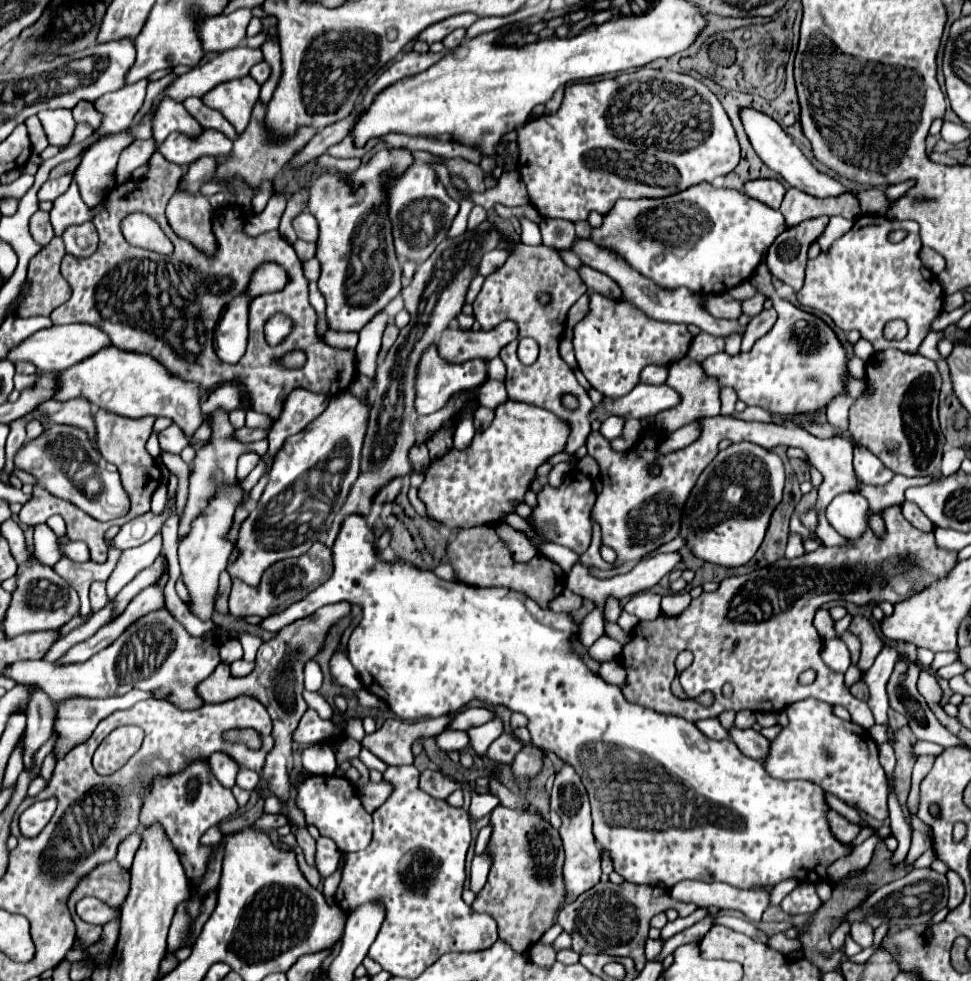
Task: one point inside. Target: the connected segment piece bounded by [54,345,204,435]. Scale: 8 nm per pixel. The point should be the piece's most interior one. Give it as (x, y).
(130, 384)

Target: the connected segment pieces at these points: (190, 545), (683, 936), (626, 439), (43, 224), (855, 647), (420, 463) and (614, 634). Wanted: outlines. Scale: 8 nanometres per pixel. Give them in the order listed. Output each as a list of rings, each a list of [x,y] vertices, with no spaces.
[[[240,485],[236,489],[224,489],[220,495],[216,495],[212,499],[212,503],[208,505],[208,509],[194,519],[192,523],[192,531],[180,541],[178,547],[178,557],[180,557],[180,567],[182,567],[182,577],[184,577],[184,585],[190,591],[192,597],[192,613],[198,615],[202,621],[212,619],[212,601],[214,595],[218,591],[218,575],[220,571],[226,569],[228,565],[228,555],[232,551],[232,543],[222,539],[234,521],[234,511],[236,507],[242,503],[242,489]]]
[[[707,916],[692,927],[671,937],[665,942],[662,953],[660,953],[654,961],[660,961],[660,963],[662,963],[662,961],[664,961],[669,954],[673,953],[677,947],[681,946],[681,944],[684,945],[690,942],[699,942],[714,925],[714,919],[715,918],[712,916]]]
[[[627,419],[624,424],[623,434],[612,441],[612,449],[615,451],[625,451],[634,447],[641,438],[641,432],[643,435],[643,429],[640,426],[640,420]]]
[[[36,211],[30,217],[30,233],[34,237],[34,241],[38,241],[40,245],[48,245],[50,239],[54,237],[52,225],[50,225],[50,217],[46,211]]]
[[[846,631],[846,633],[842,635],[842,639],[844,639],[844,643],[848,645],[848,649],[850,649],[850,653],[852,653],[852,663],[858,663],[858,655],[860,655],[860,641],[858,641],[858,637]]]
[[[414,445],[412,451],[410,451],[410,457],[412,457],[414,471],[418,471],[418,473],[422,473],[430,465],[430,457],[428,457],[428,447],[426,445]]]
[[[604,619],[604,625],[605,634],[618,641],[622,647],[624,647],[624,645],[630,641],[631,635],[624,632],[618,624],[611,624],[606,619]]]

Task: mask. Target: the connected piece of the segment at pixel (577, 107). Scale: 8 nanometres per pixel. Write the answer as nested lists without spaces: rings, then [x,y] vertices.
[[[638,69],[634,73],[622,73],[618,77],[612,79],[602,79],[596,83],[588,83],[588,81],[580,81],[576,85],[568,85],[566,93],[564,93],[564,101],[560,105],[560,109],[554,115],[542,115],[538,119],[532,119],[528,123],[524,123],[522,127],[518,127],[518,149],[520,149],[520,157],[518,157],[518,171],[520,177],[528,189],[528,199],[530,205],[538,209],[538,213],[546,219],[566,219],[566,221],[586,221],[588,215],[592,211],[598,211],[600,215],[606,215],[608,209],[612,209],[612,205],[618,199],[640,199],[640,197],[668,197],[672,193],[680,193],[692,185],[698,185],[702,181],[712,183],[716,177],[728,175],[730,171],[736,169],[738,161],[740,161],[740,147],[738,147],[738,139],[736,133],[732,129],[732,123],[726,115],[726,111],[722,109],[718,97],[698,79],[692,79],[690,75],[684,73],[662,73],[662,71],[654,71],[654,69]]]

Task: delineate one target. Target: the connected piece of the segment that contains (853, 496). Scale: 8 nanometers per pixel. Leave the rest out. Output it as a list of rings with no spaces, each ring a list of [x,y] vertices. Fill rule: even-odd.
[[[842,493],[834,497],[826,509],[826,517],[830,525],[844,537],[844,539],[858,539],[860,533],[866,529],[866,515],[868,515],[868,501],[858,493]]]

